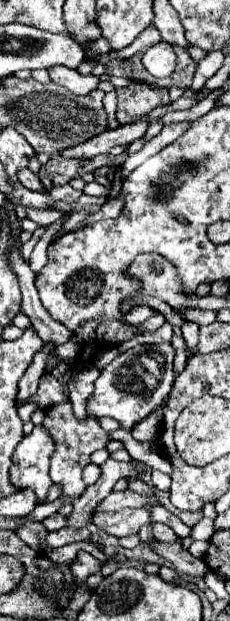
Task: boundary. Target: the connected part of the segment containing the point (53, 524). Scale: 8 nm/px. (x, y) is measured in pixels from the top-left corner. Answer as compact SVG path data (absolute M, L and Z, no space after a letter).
M53 514L53 516L49 516L49 518L43 520L43 526L45 526L47 530L59 530L59 528L63 528L65 524L67 524L67 516L63 516L63 514Z

